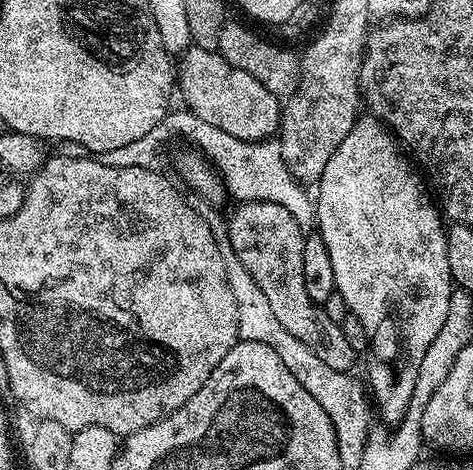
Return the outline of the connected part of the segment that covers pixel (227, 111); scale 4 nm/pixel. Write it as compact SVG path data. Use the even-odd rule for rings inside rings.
M190 45L180 55L175 70L175 82L179 87L179 98L192 114L199 116L215 128L223 128L230 136L239 136L239 140L264 142L272 139L281 129L282 103L255 76L227 64L223 55L216 50L204 50Z

